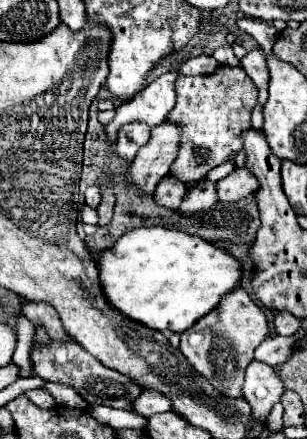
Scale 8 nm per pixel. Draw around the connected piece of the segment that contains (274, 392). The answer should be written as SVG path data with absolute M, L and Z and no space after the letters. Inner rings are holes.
M252 361L246 369L244 379L244 399L252 405L252 421L264 423L272 411L272 407L284 395L286 385L274 367L264 365L260 361Z

